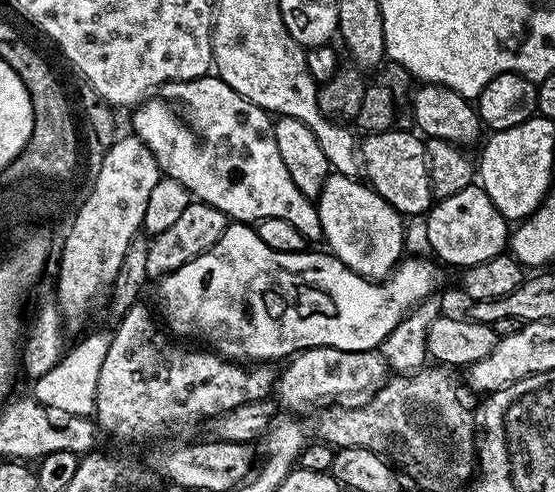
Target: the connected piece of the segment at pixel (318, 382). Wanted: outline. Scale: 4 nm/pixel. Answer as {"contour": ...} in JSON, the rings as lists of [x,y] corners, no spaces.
{"contour":[[[307,347],[286,365],[276,379],[276,396],[284,406],[294,411],[310,407],[313,403],[349,409],[362,407],[385,385],[388,378],[388,366],[377,350],[341,351],[331,347]]]}

